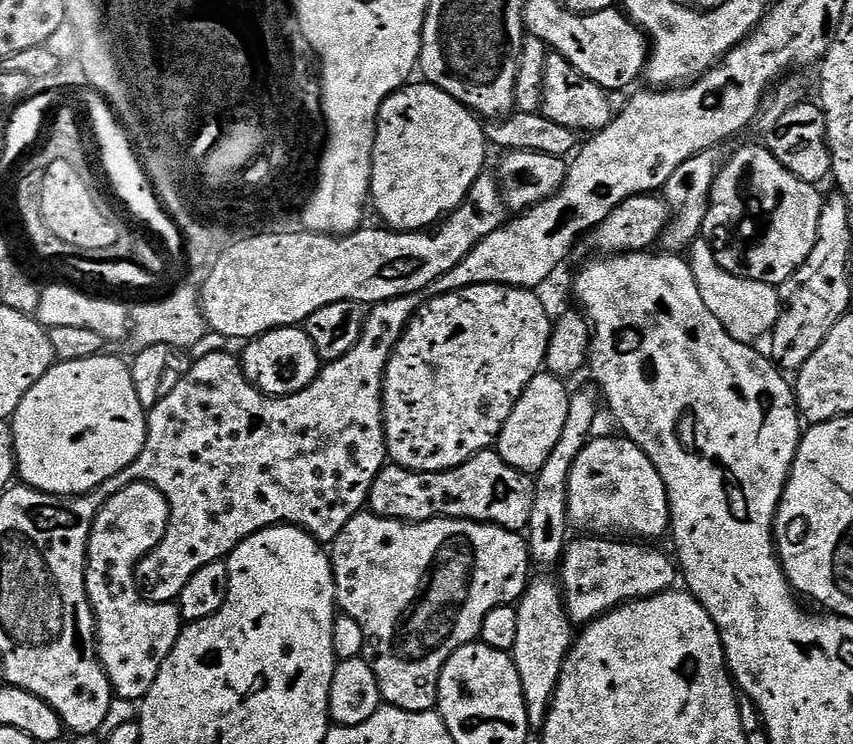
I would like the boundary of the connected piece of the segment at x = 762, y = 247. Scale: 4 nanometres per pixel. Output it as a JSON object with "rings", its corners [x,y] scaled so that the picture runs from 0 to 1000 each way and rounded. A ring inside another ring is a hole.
{"rings":[[[894,192],[877,194],[873,199],[868,199],[858,210],[858,216],[845,219],[844,230],[841,231],[835,250],[835,259],[830,267],[830,286],[825,294],[824,321],[830,324],[836,339],[839,340],[839,351],[842,358],[846,358],[846,363],[851,363],[856,368],[860,368],[871,376],[883,376],[884,379],[898,379],[906,384],[913,384],[921,379],[921,374],[926,374],[926,368],[931,368],[936,363],[936,358],[940,358],[940,352],[945,352],[945,347],[950,347],[950,336],[954,336],[954,325],[959,320],[959,293],[964,288],[964,277],[966,269],[961,263],[962,254],[954,247],[940,245],[931,234],[926,234],[926,228],[921,228],[921,223],[917,223],[917,218],[912,218],[912,212],[907,212],[907,207],[903,207],[903,202]]]}

